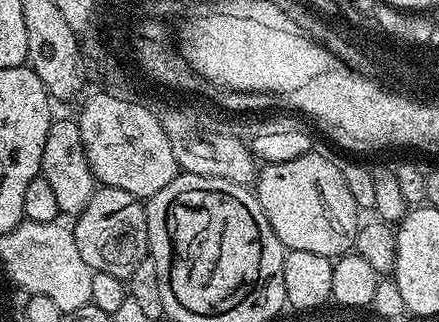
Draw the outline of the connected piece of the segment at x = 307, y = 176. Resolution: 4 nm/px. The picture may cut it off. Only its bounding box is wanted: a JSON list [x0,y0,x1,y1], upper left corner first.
[254,150,362,258]

